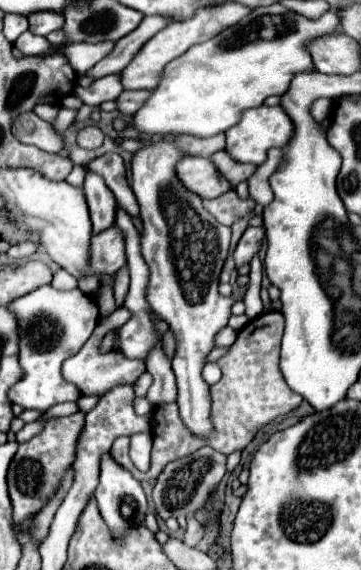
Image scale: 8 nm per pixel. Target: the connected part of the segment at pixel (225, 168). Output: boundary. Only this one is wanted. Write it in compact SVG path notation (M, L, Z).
M225 150L215 152L215 154L211 156L211 160L213 160L213 164L219 168L219 172L221 172L231 184L239 184L239 182L247 180L247 176L251 176L251 172L255 172L255 168L257 168L255 164L239 164L239 162L231 160Z

